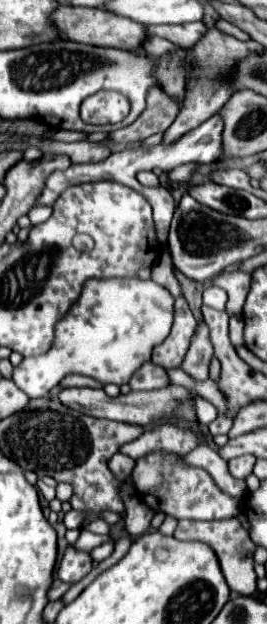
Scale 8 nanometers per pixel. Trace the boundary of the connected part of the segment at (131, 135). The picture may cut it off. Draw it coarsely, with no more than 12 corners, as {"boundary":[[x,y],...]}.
{"boundary":[[163,88],[149,92],[145,112],[111,132],[119,144],[141,142],[173,124],[179,102]]}

